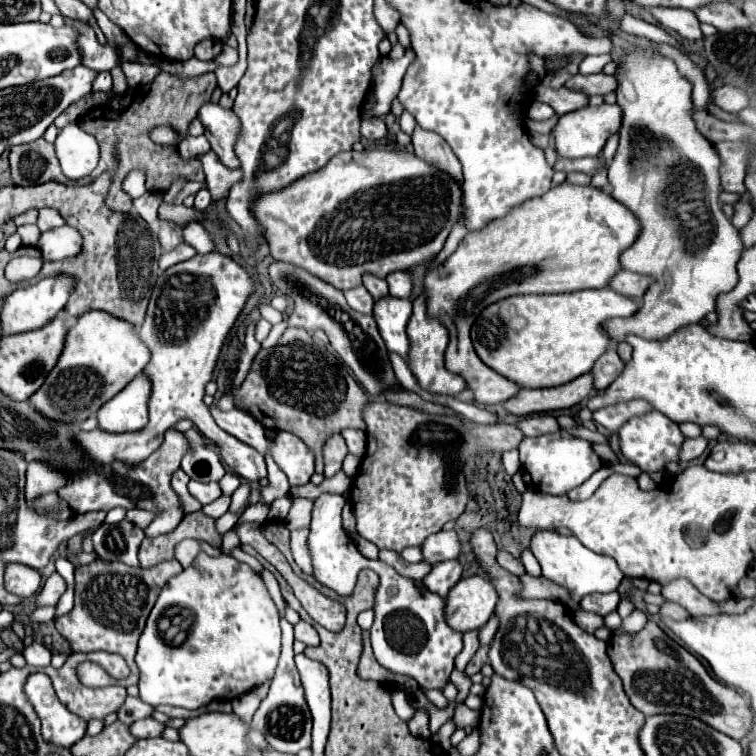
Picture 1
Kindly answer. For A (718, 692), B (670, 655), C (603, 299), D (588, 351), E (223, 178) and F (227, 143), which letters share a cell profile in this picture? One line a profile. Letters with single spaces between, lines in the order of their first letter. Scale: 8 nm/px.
A B
C D
E
F

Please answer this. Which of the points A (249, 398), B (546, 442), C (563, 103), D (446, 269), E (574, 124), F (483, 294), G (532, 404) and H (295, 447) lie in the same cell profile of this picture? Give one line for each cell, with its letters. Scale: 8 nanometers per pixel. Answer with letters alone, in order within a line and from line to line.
A
B
C
D F
E
G
H

